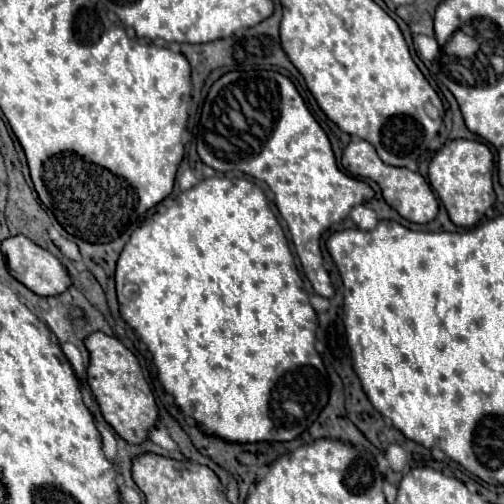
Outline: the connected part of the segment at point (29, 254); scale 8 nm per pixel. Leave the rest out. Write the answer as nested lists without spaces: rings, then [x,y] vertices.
[[[25,236],[7,238],[7,240],[3,240],[1,250],[7,258],[9,272],[21,284],[25,284],[29,290],[33,290],[35,294],[39,294],[39,296],[57,296],[57,294],[65,292],[71,286],[71,276],[69,276],[67,268],[63,266],[63,262],[57,256],[53,256],[49,250],[45,250],[45,248],[37,246],[35,242],[31,242],[29,238],[25,238]]]

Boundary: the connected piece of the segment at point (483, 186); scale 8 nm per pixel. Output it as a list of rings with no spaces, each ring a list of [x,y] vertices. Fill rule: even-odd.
[[[451,140],[447,142],[429,164],[429,182],[443,200],[449,218],[457,226],[475,226],[481,216],[493,206],[493,152],[487,144],[477,140]]]

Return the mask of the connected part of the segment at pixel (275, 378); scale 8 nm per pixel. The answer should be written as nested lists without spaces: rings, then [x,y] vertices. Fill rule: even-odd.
[[[213,176],[213,178],[203,178],[197,186],[181,192],[171,208],[167,208],[165,212],[153,214],[151,218],[143,220],[135,228],[135,232],[131,234],[129,242],[125,244],[123,252],[119,255],[115,282],[117,282],[117,299],[123,320],[139,332],[141,340],[153,352],[155,364],[159,368],[157,376],[159,376],[163,388],[169,394],[173,394],[175,404],[187,416],[191,416],[199,422],[203,432],[221,436],[223,440],[229,440],[229,442],[261,442],[261,440],[285,442],[285,440],[297,438],[301,432],[305,432],[317,420],[319,412],[323,410],[323,406],[327,404],[327,398],[329,398],[327,372],[325,372],[325,366],[315,350],[317,316],[315,316],[313,306],[309,304],[309,296],[303,286],[303,280],[295,268],[295,260],[289,250],[283,228],[277,222],[273,210],[269,208],[267,196],[255,182],[249,182],[245,178]]]

